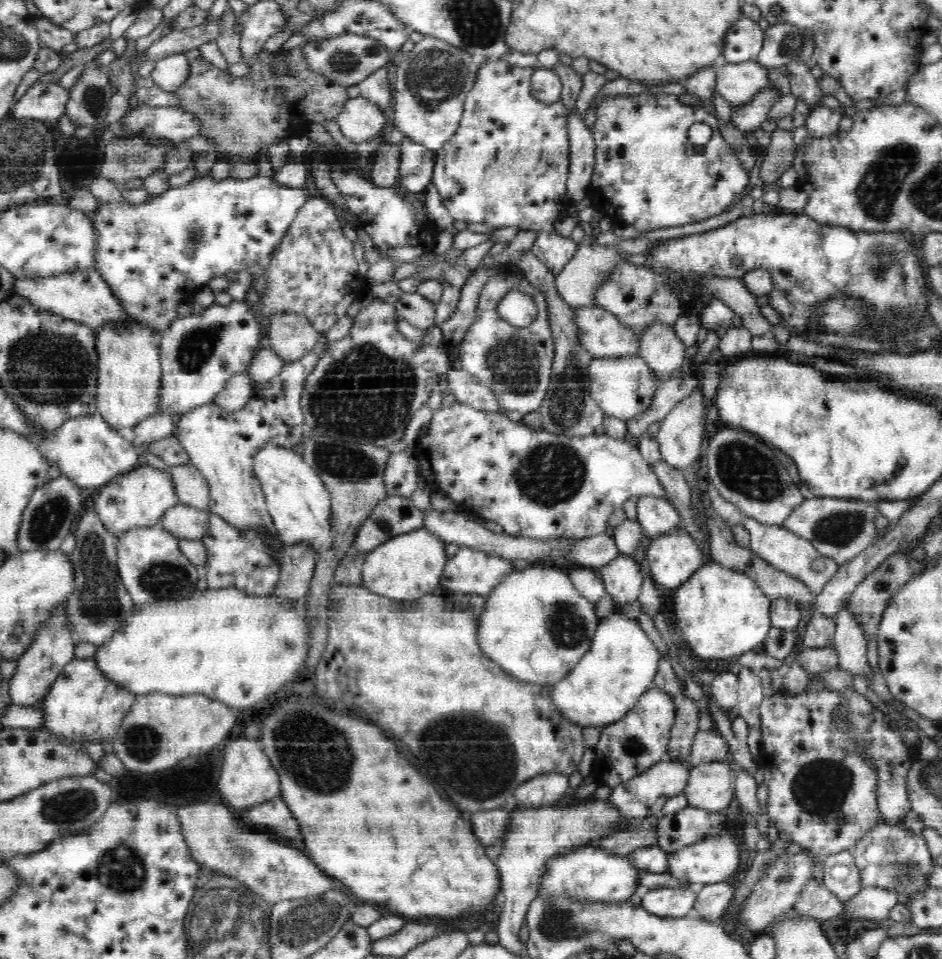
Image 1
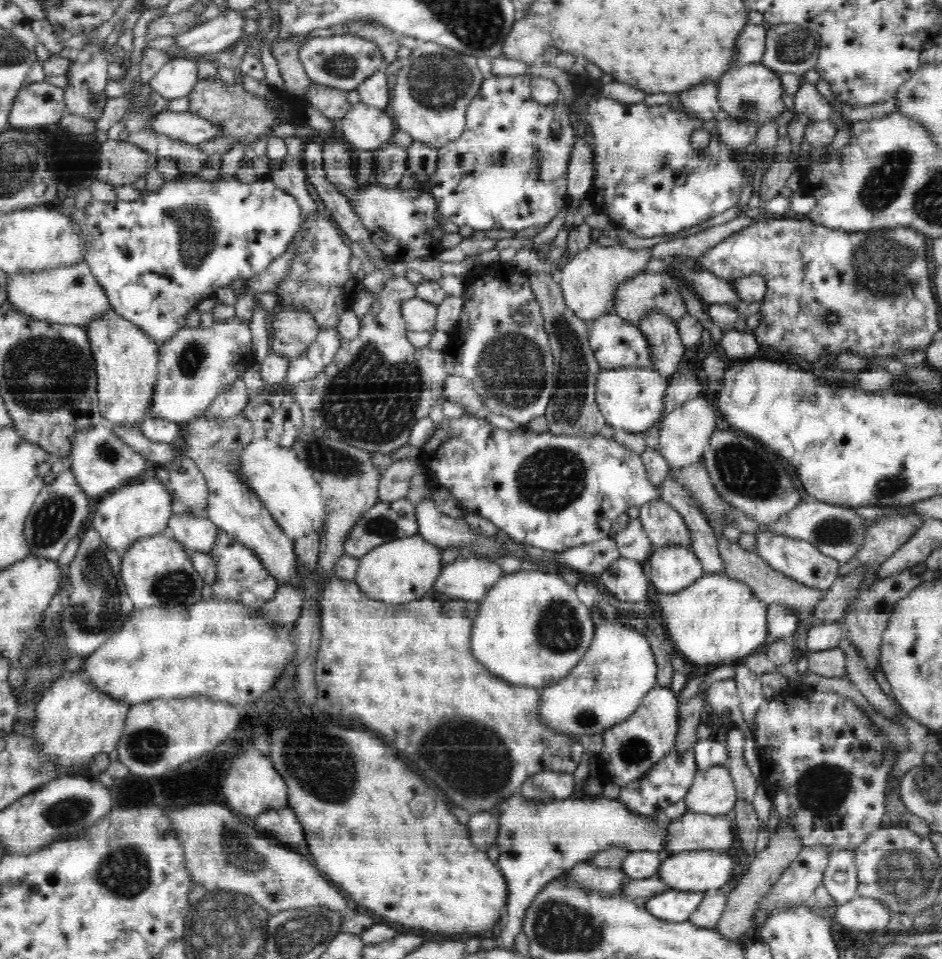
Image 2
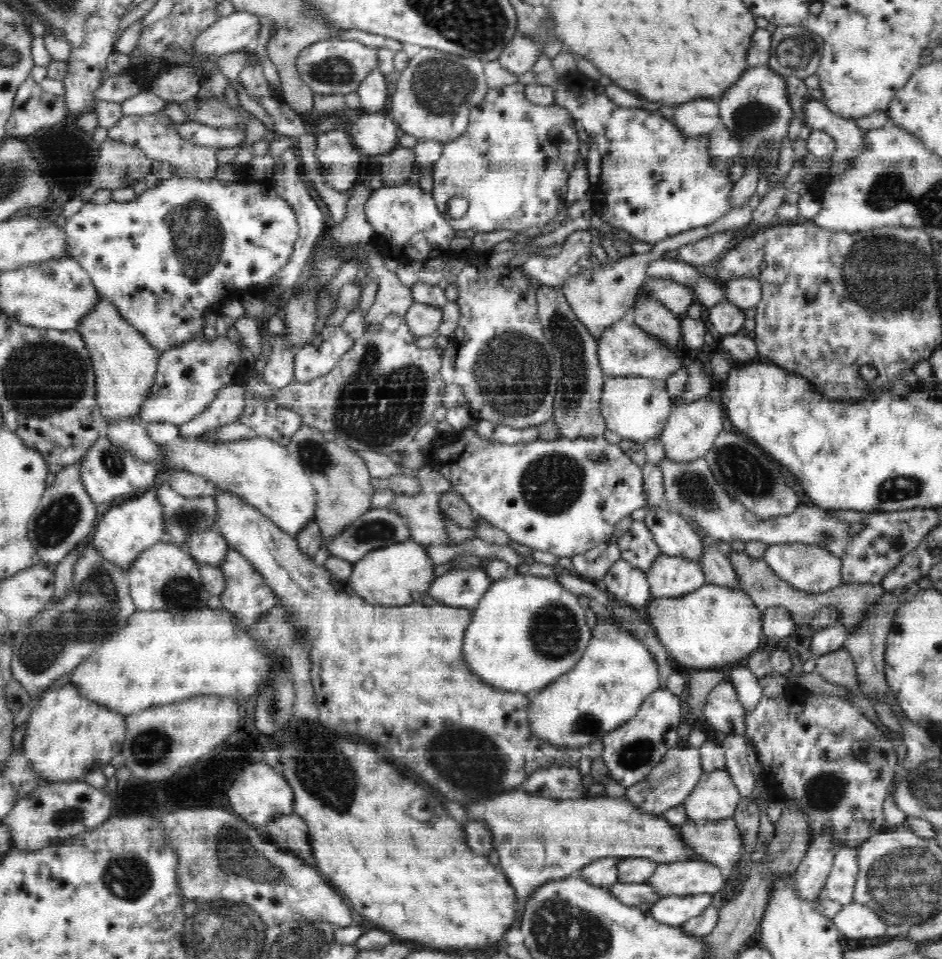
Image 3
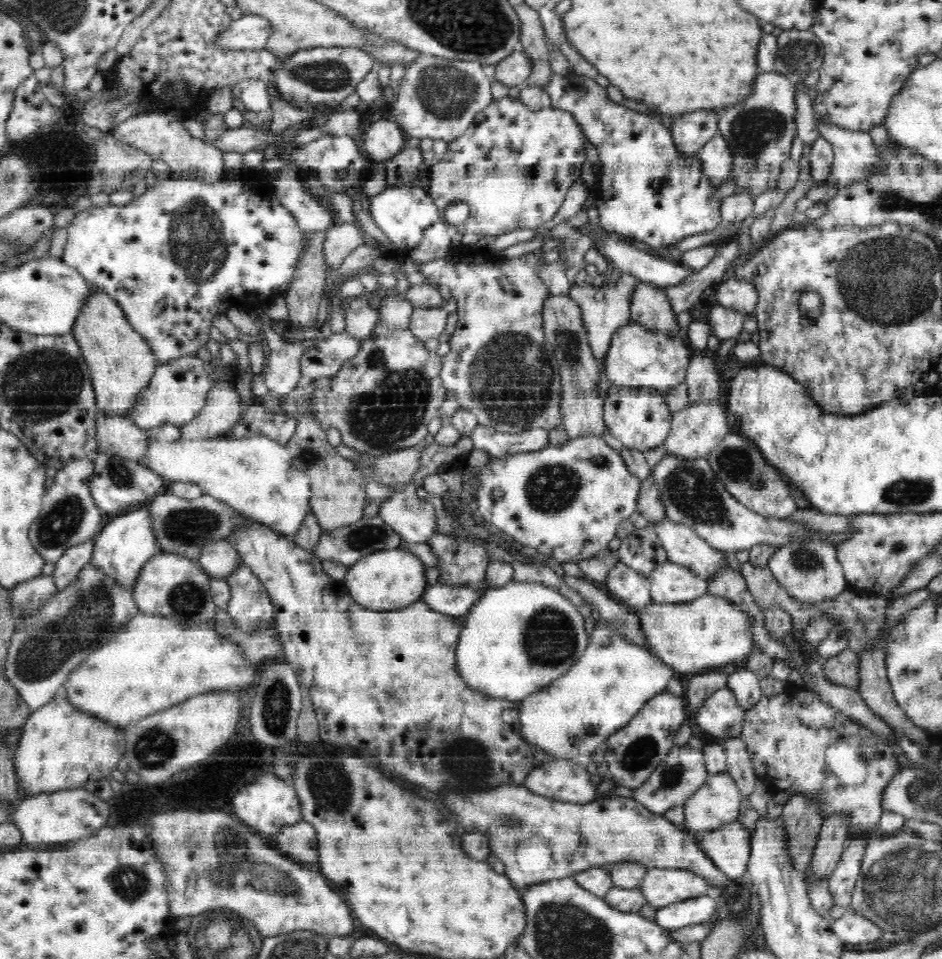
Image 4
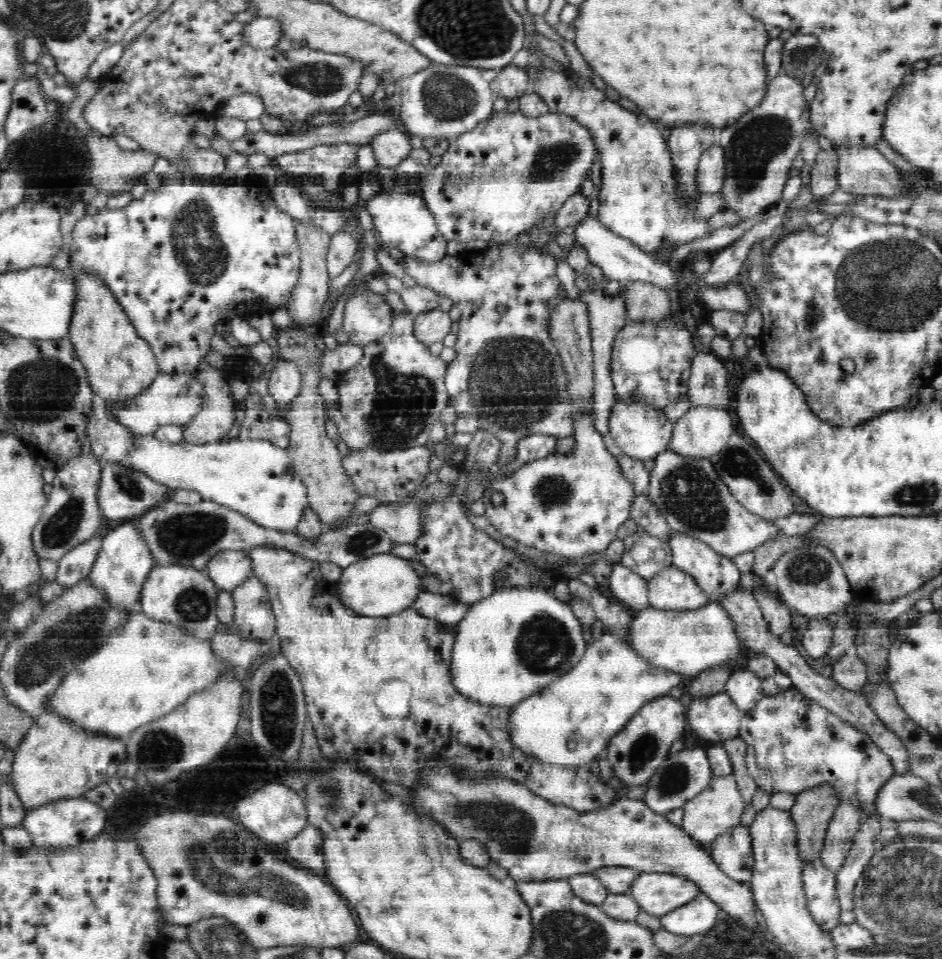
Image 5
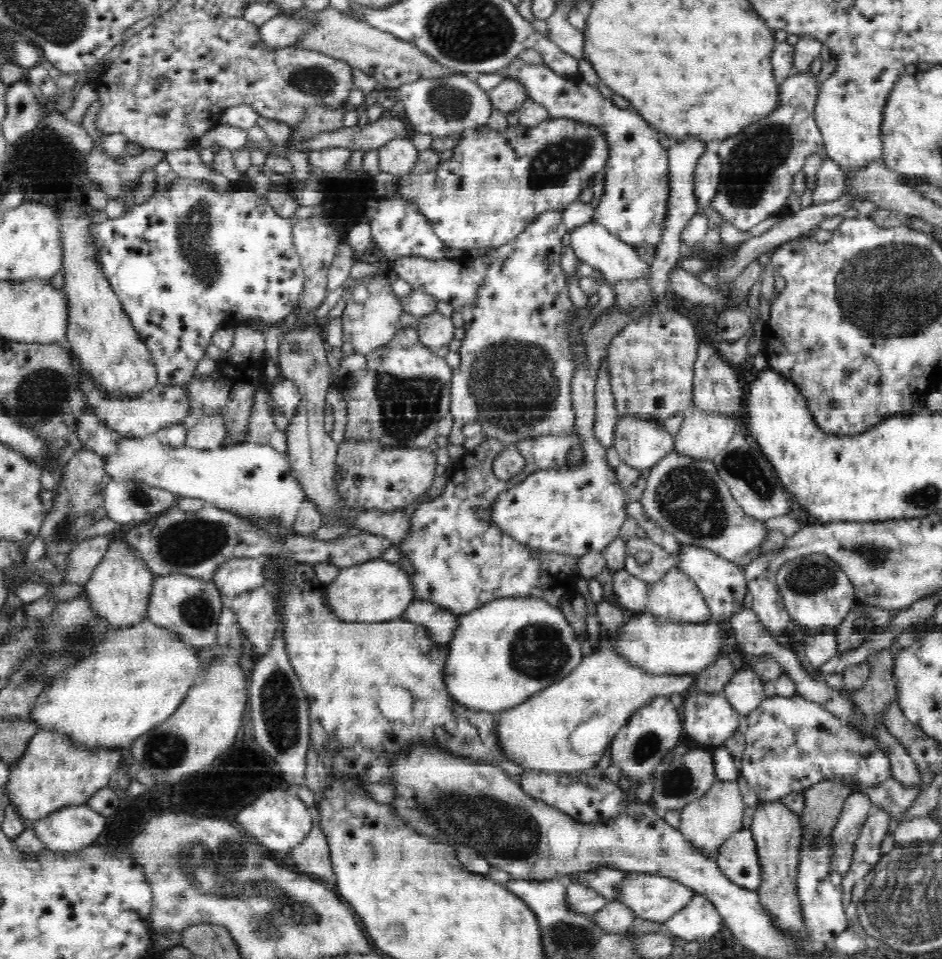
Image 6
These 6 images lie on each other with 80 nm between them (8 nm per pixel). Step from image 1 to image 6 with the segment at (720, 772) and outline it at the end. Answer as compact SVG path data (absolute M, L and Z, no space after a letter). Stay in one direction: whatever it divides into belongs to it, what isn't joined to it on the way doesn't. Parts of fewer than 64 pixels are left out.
M718 781L702 798L681 808L681 823L678 830L696 850L700 850L702 855L716 859L720 846L726 843L733 832L743 828L742 820L746 807L736 781Z

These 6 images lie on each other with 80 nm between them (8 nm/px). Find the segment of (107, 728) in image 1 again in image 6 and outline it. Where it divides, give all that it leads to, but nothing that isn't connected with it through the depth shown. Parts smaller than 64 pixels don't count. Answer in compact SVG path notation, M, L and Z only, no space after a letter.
M36 731L25 753L10 766L6 798L28 826L64 807L84 804L95 792L108 787L122 760L122 752L126 750L106 752L106 748L100 747L98 752L86 752L86 747L74 748L74 745L66 744L66 740L54 736L54 732Z

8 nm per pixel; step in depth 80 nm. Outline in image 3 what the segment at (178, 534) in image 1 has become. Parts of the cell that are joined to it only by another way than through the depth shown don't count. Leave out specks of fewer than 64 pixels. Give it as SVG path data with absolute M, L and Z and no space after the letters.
M218 531L194 532L192 538L186 542L188 552L198 564L216 566L220 570L222 562L226 560L228 541Z

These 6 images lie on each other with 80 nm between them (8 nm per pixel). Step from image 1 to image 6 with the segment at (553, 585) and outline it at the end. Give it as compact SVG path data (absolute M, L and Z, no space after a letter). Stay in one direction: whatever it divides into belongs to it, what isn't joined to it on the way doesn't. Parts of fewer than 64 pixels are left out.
M534 597L496 599L494 604L486 603L486 608L479 608L478 612L470 612L470 616L462 615L459 619L460 624L448 643L450 652L447 653L443 678L450 698L471 711L498 714L518 707L549 684L568 676L582 662L582 646L562 609L534 600Z

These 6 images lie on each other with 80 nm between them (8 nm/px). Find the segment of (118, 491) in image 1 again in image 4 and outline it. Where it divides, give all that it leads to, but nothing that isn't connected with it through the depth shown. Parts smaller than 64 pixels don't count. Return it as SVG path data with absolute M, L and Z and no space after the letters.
M150 506L126 511L125 514L114 515L96 536L91 563L107 576L114 577L118 585L132 589L138 576L146 564L159 551L158 539L154 536L154 527L150 526Z

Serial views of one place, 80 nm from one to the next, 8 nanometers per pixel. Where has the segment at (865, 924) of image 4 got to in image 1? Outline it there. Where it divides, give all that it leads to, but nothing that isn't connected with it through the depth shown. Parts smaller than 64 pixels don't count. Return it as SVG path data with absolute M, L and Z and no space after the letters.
M868 886L845 902L847 908L844 909L844 914L849 920L856 918L878 923L890 916L896 900L895 892L886 892L878 886Z

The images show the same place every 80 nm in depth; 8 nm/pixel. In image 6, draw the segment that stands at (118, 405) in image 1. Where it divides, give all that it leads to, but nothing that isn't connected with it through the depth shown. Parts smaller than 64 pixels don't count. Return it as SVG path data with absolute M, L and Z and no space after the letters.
M66 202L59 216L62 241L63 284L66 291L68 326L66 339L71 352L77 356L81 368L96 381L100 389L110 395L138 396L158 384L156 365L148 345L139 339L130 317L124 311L120 297L110 286L97 261L96 236L92 216L84 213L78 202Z

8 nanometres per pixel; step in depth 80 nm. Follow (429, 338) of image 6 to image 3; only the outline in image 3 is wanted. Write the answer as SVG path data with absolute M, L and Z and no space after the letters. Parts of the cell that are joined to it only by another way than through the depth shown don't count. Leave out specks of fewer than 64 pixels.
M414 301L404 321L415 336L434 336L442 322L442 309Z

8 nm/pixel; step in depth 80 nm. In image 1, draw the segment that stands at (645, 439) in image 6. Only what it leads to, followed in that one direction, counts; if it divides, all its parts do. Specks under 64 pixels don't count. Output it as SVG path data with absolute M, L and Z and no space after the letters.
M640 356L638 358L606 358L593 357L589 368L590 396L598 404L607 418L616 418L620 423L642 418L642 414L652 408L660 382L652 367Z

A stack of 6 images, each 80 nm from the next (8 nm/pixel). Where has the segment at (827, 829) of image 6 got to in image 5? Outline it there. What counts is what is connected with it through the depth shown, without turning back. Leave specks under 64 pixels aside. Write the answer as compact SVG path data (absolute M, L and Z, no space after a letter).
M827 784L796 794L789 812L797 827L797 844L803 864L820 856L828 825L839 804L837 794Z

